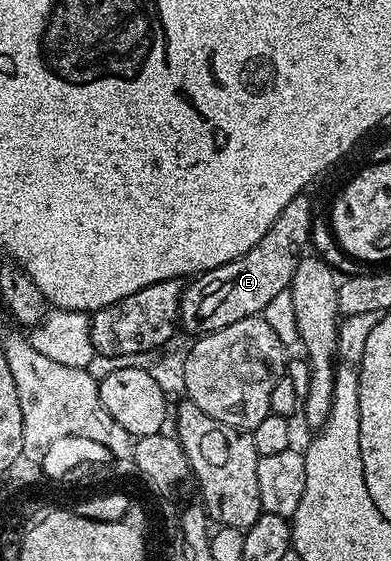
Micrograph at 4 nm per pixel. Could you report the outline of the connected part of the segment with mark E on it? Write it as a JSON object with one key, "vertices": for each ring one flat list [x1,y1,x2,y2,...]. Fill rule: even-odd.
{"vertices":[[307,193,294,196,290,204,282,208,266,236,262,236,250,252,195,275,183,287,178,322,183,329,185,326,189,335,209,334,218,328,226,328,226,324,238,324,243,318,263,315,266,304,270,304,278,292,289,289,295,269,305,253,304,245,312,234,312,202,308,197]]}

